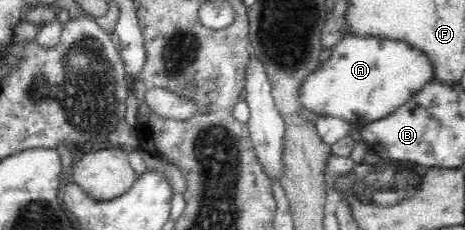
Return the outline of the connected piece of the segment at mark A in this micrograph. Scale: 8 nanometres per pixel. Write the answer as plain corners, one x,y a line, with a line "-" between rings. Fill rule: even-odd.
347,32
332,47
331,56
320,63
311,75
305,77
297,92
302,111
306,109
316,113
319,118
339,118
362,128
368,123
390,116
431,81
434,81
434,69
429,57
420,49
409,45
409,42
379,35
353,35

